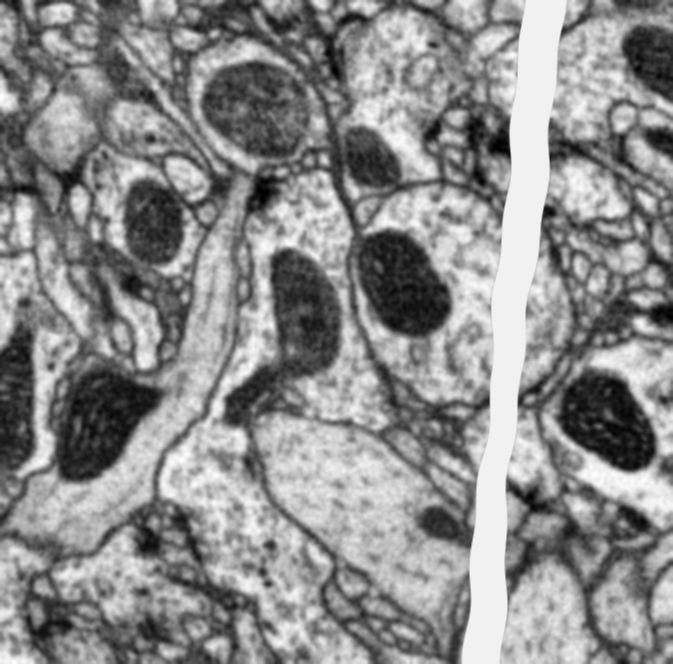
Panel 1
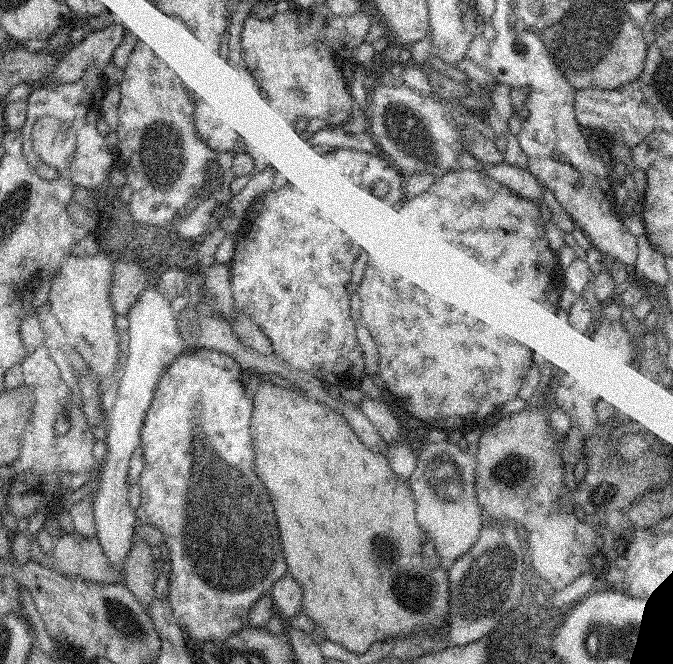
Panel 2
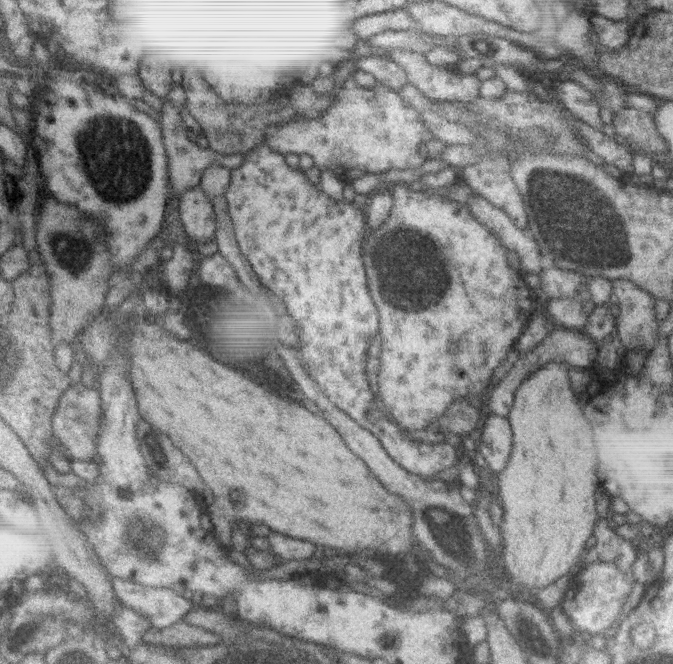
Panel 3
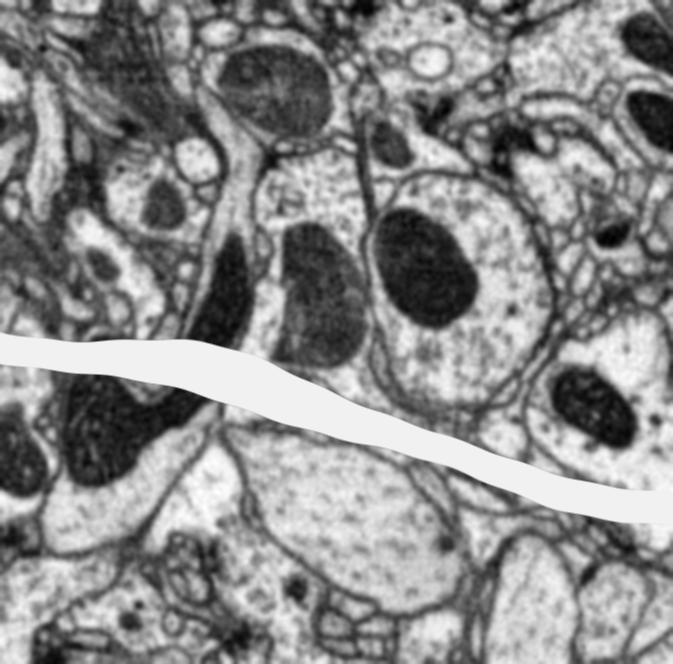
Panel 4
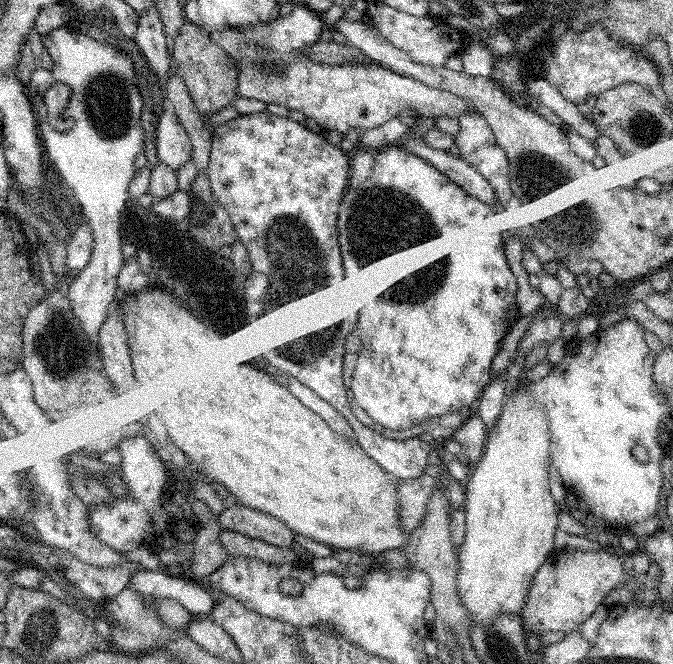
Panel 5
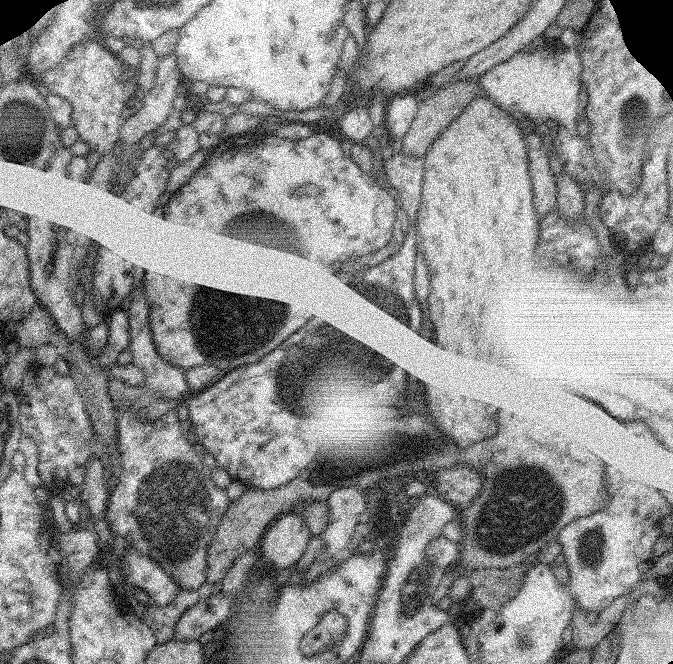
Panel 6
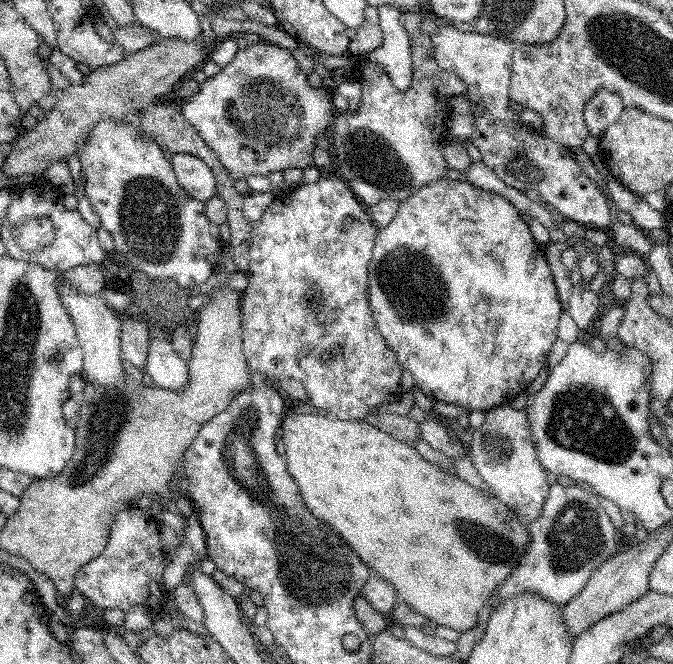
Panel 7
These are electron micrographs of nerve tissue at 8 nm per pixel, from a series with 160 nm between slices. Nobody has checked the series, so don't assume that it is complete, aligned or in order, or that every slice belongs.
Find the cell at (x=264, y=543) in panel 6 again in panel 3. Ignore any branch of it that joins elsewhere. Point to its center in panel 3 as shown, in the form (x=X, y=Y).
(x=198, y=216)

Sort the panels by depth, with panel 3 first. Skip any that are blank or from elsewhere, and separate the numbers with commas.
3, 5, 6, 4, 1, 7, 2

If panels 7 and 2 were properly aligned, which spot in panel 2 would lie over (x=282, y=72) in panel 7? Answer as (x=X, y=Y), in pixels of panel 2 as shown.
(x=357, y=25)

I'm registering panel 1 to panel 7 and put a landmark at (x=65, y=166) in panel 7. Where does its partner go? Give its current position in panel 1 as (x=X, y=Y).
(x=61, y=166)

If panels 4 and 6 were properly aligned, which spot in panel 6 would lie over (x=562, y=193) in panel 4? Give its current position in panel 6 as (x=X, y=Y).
(x=128, y=186)

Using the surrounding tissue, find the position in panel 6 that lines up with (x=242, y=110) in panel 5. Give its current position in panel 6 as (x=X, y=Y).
(x=229, y=492)

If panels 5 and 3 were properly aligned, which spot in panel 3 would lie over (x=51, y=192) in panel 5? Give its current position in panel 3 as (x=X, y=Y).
(x=75, y=257)

